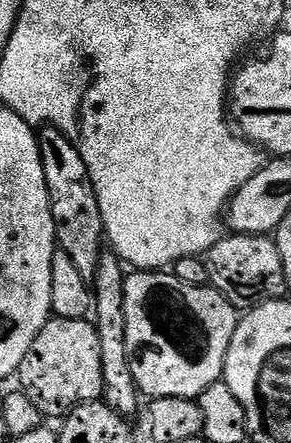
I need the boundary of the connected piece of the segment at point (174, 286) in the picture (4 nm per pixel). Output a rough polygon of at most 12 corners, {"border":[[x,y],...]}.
{"border":[[125,280],[138,392],[196,399],[239,312],[212,285]]}

